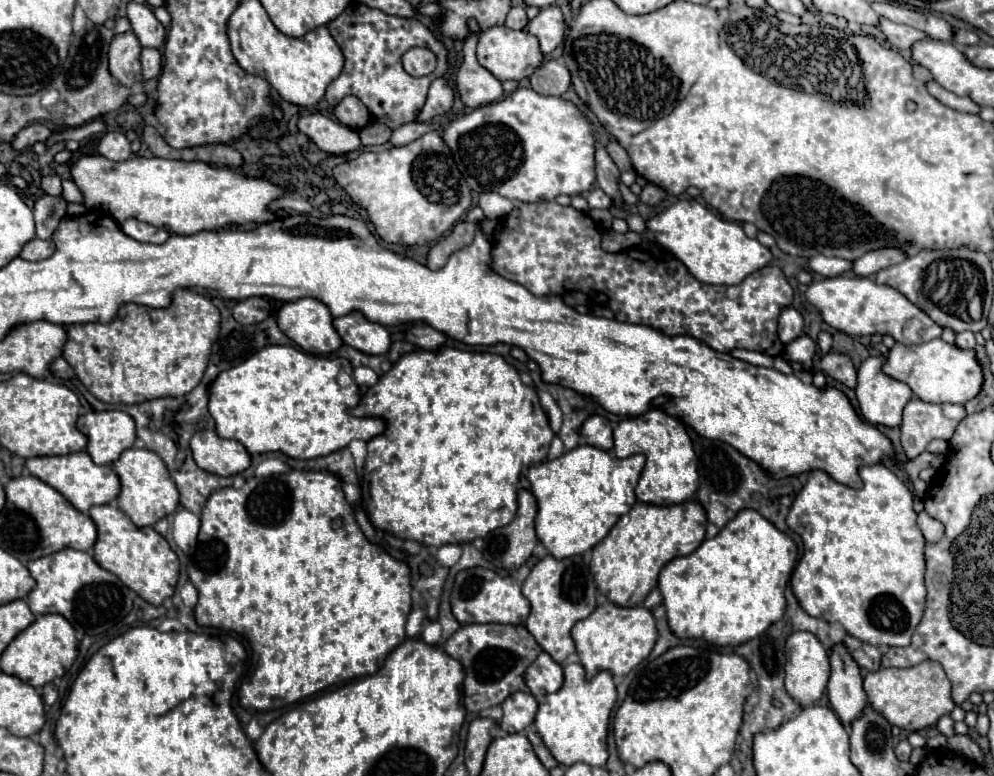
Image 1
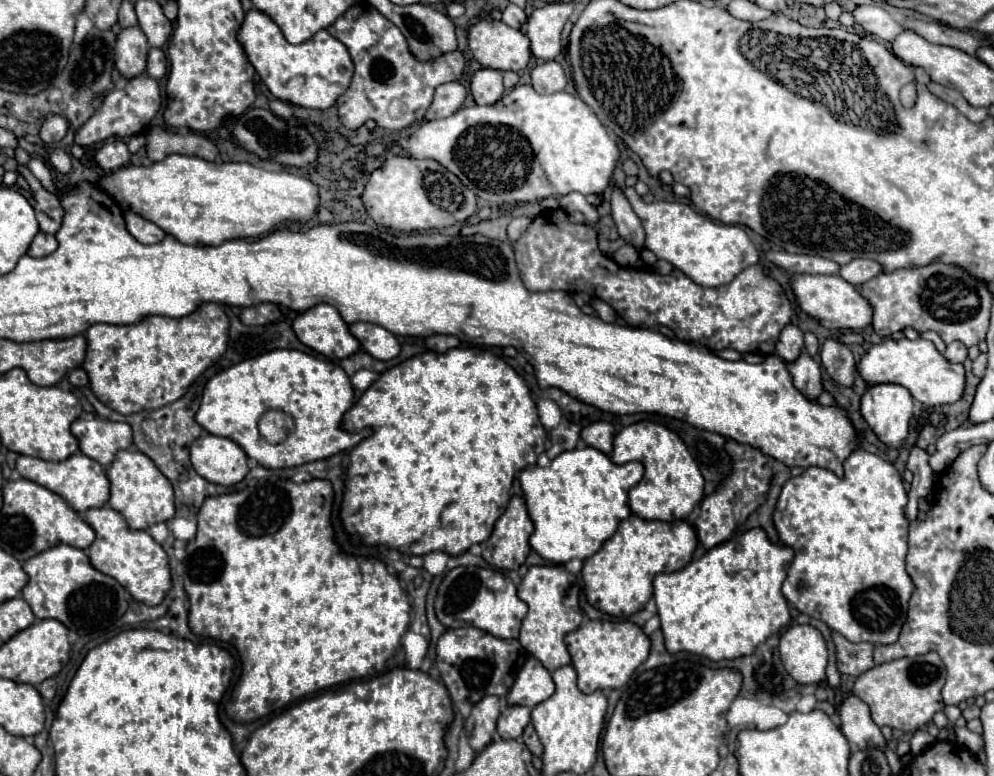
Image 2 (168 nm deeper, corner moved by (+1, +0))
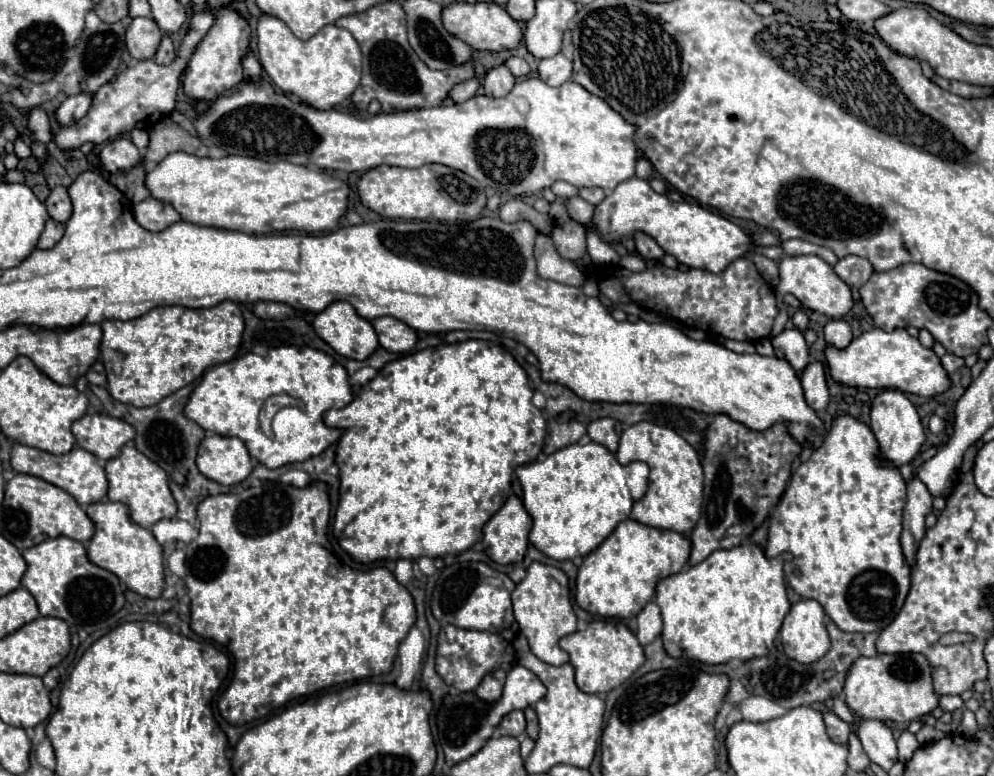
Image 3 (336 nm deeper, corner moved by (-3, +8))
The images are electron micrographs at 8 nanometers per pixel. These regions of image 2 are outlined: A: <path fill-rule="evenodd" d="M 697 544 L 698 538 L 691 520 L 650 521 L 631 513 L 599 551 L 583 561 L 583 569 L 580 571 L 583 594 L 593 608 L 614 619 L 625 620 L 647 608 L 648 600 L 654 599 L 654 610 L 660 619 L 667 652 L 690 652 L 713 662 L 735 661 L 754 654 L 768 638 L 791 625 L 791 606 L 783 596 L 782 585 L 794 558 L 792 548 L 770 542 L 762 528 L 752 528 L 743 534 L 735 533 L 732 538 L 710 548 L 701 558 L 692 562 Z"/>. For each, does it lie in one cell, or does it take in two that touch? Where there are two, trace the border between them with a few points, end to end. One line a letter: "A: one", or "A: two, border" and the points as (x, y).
A: two, border (691, 561), (677, 571), (658, 573), (652, 579), (652, 598)

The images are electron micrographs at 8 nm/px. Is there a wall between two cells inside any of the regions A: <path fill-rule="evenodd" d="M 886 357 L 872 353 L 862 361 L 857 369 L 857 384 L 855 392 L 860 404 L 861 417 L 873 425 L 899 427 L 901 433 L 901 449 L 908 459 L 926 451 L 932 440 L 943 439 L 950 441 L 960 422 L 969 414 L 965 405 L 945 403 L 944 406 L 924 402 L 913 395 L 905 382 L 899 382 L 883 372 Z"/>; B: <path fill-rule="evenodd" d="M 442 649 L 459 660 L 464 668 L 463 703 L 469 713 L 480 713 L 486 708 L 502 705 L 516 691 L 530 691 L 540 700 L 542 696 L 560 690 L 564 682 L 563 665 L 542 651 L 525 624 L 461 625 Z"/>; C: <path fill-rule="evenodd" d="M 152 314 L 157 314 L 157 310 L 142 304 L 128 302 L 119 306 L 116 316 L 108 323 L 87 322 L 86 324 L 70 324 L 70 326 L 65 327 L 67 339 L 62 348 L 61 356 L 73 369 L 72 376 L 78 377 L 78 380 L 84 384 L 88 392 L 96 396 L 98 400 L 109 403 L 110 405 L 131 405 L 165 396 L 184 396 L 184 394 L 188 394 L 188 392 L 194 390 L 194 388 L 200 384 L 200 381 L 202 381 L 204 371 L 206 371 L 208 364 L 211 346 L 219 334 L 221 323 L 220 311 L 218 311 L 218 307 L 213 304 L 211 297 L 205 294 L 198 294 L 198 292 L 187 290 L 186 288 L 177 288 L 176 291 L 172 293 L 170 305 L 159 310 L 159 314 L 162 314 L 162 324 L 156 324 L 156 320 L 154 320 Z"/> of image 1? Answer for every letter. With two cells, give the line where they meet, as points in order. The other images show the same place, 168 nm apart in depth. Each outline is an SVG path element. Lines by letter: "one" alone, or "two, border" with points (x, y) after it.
A: two, border (913, 395), (902, 409), (899, 427)
B: two, border (542, 652), (531, 662), (524, 675), (525, 685), (529, 690)
C: one

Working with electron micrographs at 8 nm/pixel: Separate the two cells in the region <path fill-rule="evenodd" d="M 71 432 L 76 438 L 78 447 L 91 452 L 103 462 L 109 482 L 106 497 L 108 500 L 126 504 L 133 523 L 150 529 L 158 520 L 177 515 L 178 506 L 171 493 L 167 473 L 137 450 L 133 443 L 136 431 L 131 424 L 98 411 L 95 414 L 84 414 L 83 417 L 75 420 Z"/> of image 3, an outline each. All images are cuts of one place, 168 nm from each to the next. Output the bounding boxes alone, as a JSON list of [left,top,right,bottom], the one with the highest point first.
[[71,411,136,462],[103,442,178,529]]

